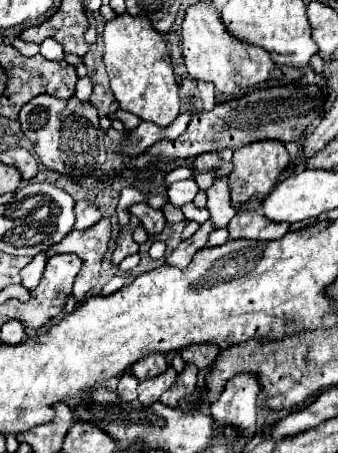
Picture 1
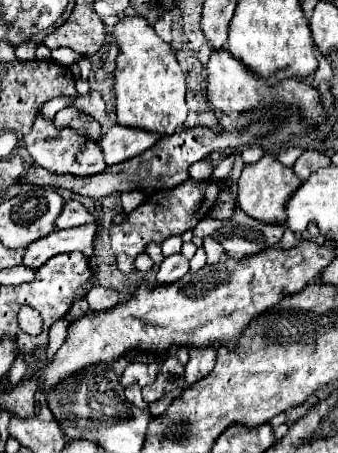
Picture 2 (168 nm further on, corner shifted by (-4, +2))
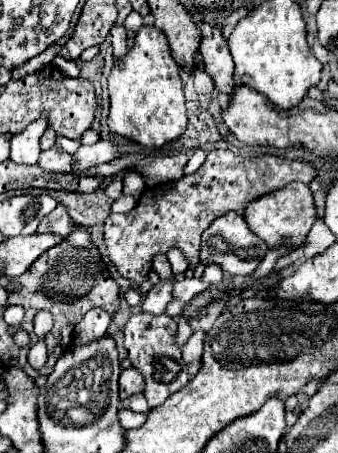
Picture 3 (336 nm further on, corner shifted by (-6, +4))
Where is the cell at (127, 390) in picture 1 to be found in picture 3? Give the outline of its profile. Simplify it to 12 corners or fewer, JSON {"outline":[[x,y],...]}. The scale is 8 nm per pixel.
{"outline":[[131,395],[123,399],[121,407],[147,413],[149,405],[145,397]]}

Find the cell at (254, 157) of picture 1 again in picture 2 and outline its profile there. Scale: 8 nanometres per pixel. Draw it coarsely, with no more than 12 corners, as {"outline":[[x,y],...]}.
{"outline":[[271,155],[245,165],[239,207],[263,223],[287,223],[301,179]]}

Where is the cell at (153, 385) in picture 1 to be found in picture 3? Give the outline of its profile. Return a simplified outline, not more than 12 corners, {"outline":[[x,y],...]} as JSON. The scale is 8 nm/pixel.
{"outline":[[135,313],[125,349],[149,407],[187,385],[177,319]]}

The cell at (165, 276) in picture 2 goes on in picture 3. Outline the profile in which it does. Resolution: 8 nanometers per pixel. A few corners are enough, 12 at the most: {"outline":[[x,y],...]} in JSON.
{"outline":[[161,279],[145,295],[141,309],[161,315],[173,295],[173,279]]}

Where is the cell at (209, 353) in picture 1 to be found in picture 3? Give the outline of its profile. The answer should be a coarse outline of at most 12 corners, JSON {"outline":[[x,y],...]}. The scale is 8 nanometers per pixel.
{"outline":[[205,331],[183,345],[183,361],[195,377],[201,369]]}

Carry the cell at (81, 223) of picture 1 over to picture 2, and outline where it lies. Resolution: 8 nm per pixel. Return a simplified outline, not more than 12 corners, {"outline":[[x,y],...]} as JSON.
{"outline":[[67,201],[55,227],[69,229],[93,223],[95,217],[79,203]]}

